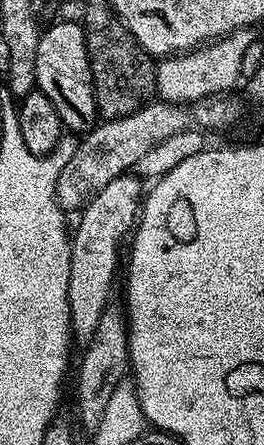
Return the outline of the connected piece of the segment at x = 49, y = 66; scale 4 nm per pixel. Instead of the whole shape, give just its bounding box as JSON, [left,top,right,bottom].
[35,20,97,135]

